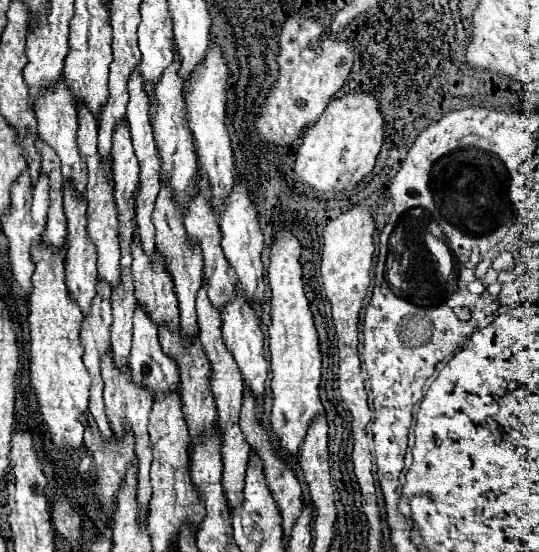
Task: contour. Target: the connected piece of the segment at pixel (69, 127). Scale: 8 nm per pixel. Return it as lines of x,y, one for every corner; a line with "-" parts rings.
63,78
59,82
55,82
55,90
51,90
51,94
45,94
43,98
39,98
39,102
35,102
35,114
37,114
37,122
39,122
39,136
57,152
57,156
61,158
61,168
63,168
63,180
75,182
75,190
79,194
85,192
85,184
87,184
87,164
83,162
79,148
77,148
77,102
75,96
71,94
71,90
67,90
67,84
63,82

